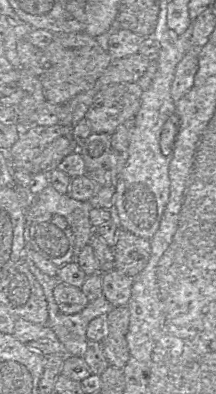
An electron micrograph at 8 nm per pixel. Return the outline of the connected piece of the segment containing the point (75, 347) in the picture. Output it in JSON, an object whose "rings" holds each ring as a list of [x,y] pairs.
{"rings":[[[24,253],[24,261],[29,270],[41,285],[47,301],[48,322],[47,325],[54,331],[58,340],[62,343],[66,355],[83,357],[87,347],[88,324],[98,316],[106,316],[114,307],[101,295],[76,314],[64,314],[60,311],[53,295],[54,287],[58,283],[57,277],[43,273]]]}

